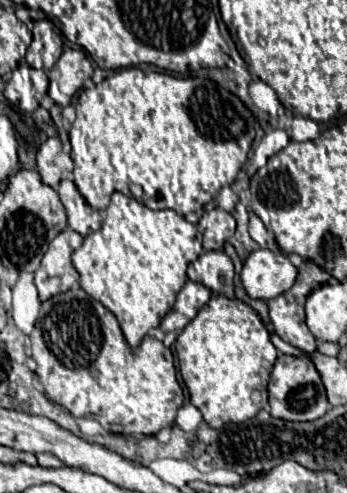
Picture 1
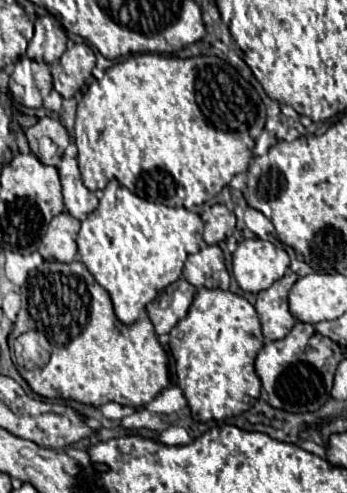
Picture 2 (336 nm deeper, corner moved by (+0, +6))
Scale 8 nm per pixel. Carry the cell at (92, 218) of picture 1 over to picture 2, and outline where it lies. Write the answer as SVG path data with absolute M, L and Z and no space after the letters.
M63 156L61 164L59 164L59 176L61 176L67 212L77 220L85 220L97 208L99 200L91 190L87 190L83 186L81 174L79 174L79 168L77 168L77 160Z

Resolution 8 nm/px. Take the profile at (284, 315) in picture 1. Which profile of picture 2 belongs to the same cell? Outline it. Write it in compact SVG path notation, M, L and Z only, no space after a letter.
M289 268L281 280L277 280L271 288L261 290L257 294L257 314L263 326L263 336L267 340L285 338L295 326L295 318L289 312L289 290L299 280L299 276Z

